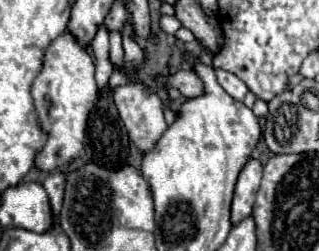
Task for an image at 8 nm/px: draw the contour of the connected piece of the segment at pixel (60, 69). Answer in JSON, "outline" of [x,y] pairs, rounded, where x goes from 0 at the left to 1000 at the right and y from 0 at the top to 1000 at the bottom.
{"outline":[[[197,124],[172,163],[160,163],[135,219],[135,267],[116,291],[97,355],[122,490],[154,530],[154,554],[110,641],[135,681],[210,657],[216,633],[241,625],[263,602],[273,466],[310,371],[292,299],[298,299],[292,219],[248,179],[223,124]]]}

